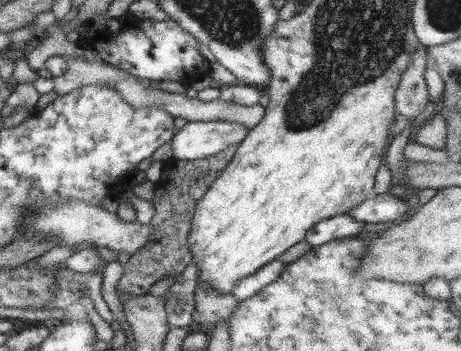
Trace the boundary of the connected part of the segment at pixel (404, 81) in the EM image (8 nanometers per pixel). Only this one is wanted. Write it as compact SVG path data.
M418 43L418 49L414 49L408 67L404 69L398 81L398 87L394 91L394 110L396 114L402 114L406 118L418 116L426 102L428 102L428 91L424 84L424 68L426 68L427 49L422 43Z

